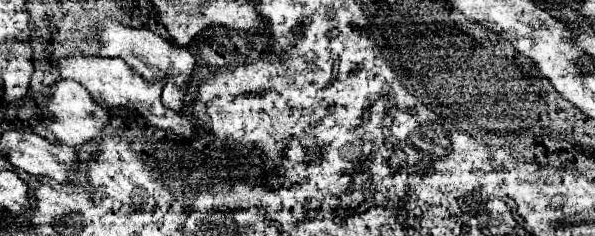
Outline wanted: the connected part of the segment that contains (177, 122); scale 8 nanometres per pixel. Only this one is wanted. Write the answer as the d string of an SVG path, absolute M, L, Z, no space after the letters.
M74 52L72 56L64 56L64 58L58 60L58 70L60 70L62 80L74 80L74 82L82 84L100 106L106 106L106 108L116 108L116 106L134 108L144 118L148 118L150 124L154 124L156 128L172 130L176 134L182 134L184 138L192 138L194 132L196 132L196 126L186 116L162 106L162 102L160 102L162 84L160 82L158 84L148 84L124 60L102 58L102 56L82 56L80 52Z

